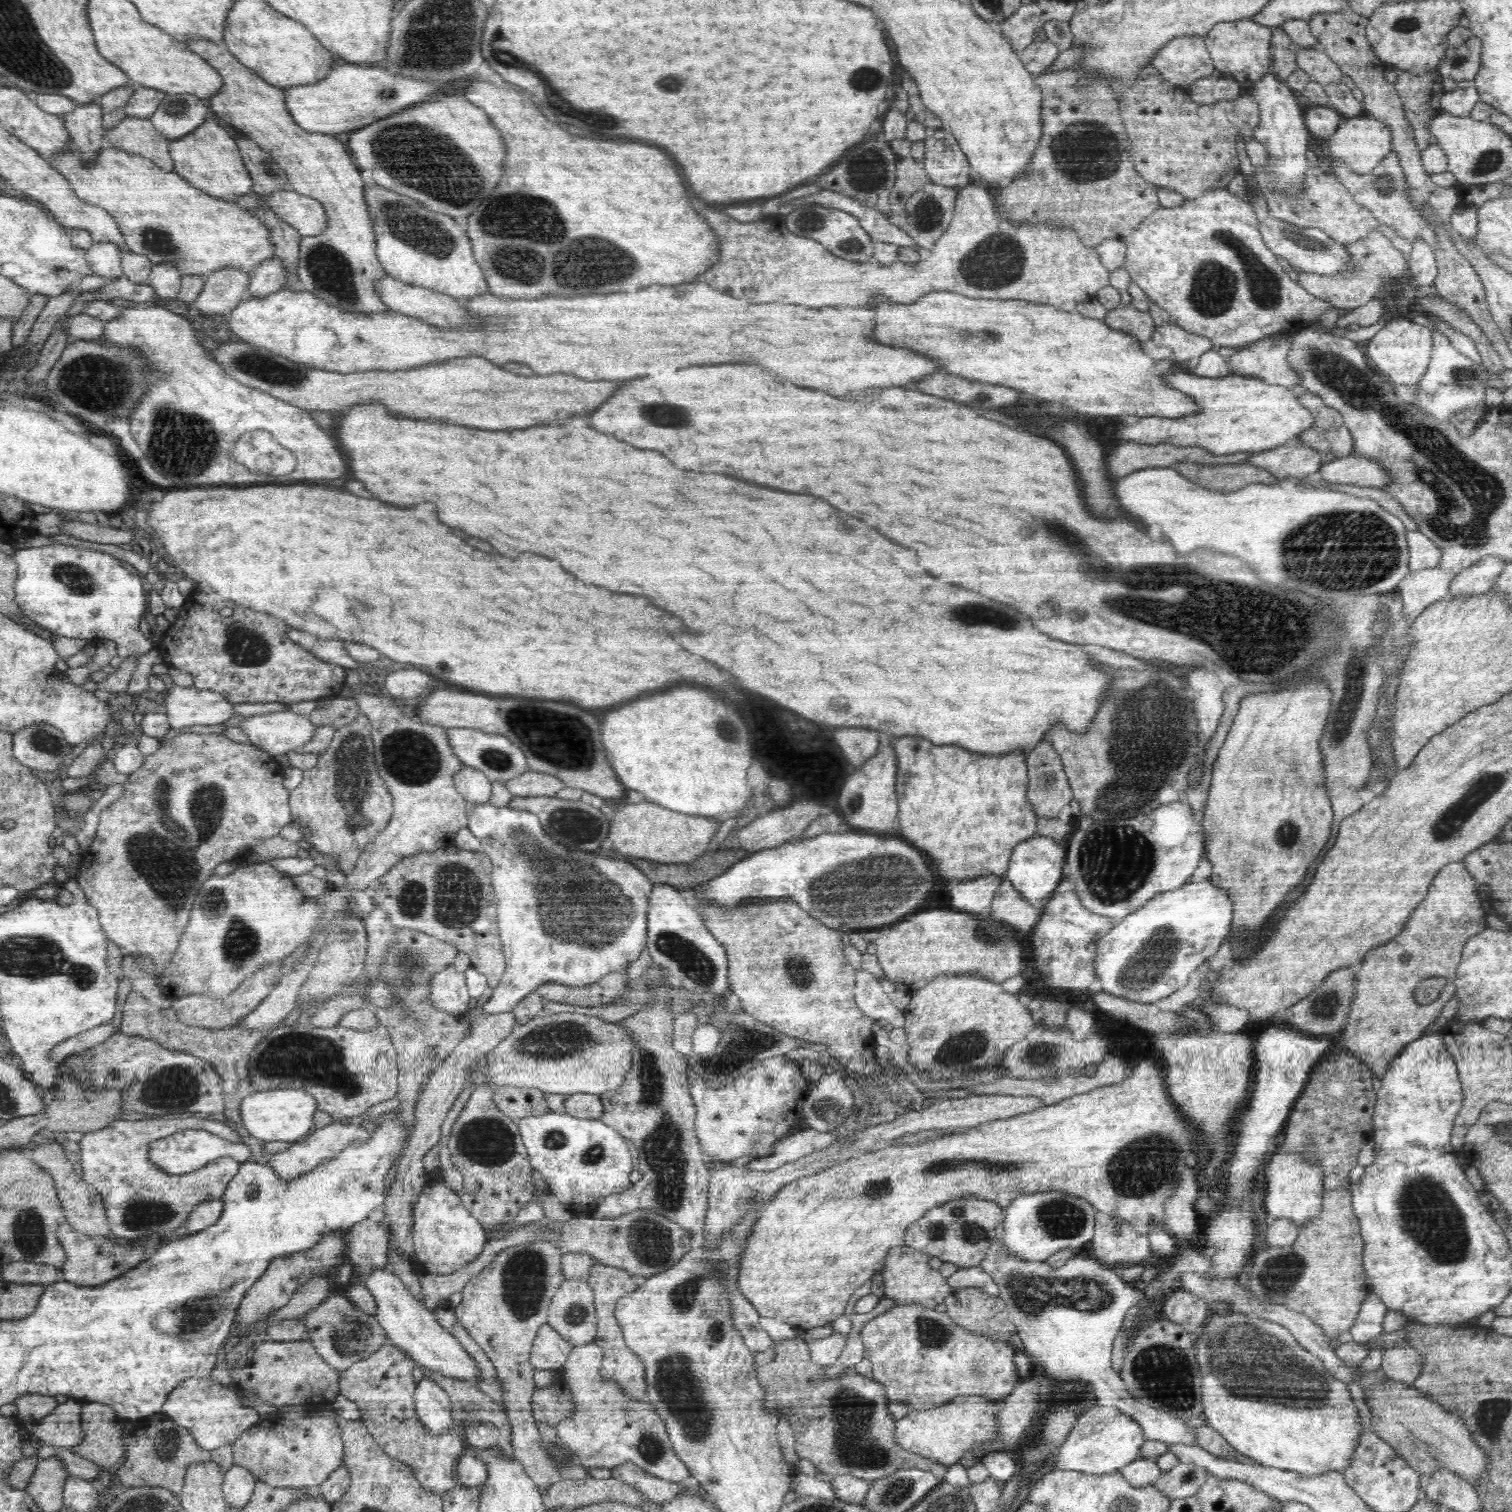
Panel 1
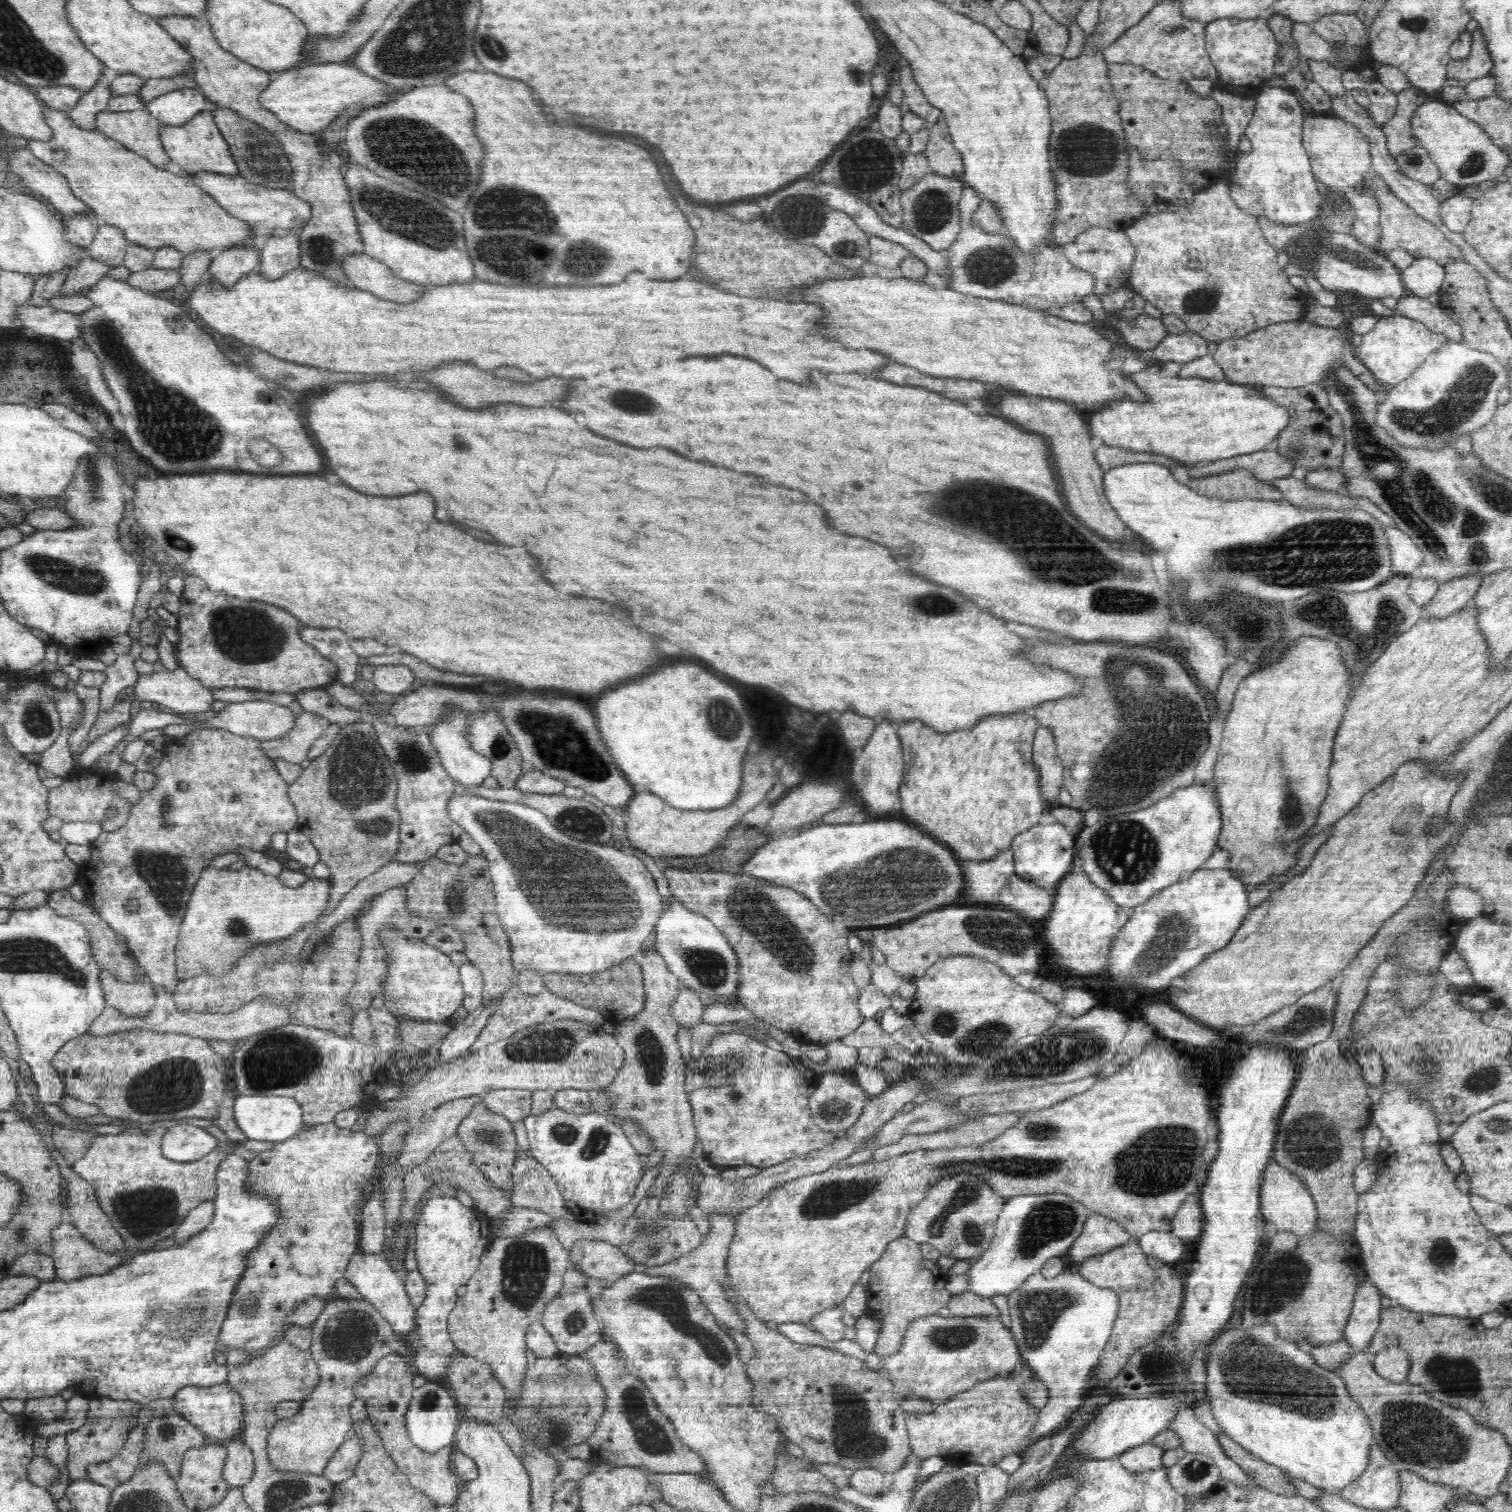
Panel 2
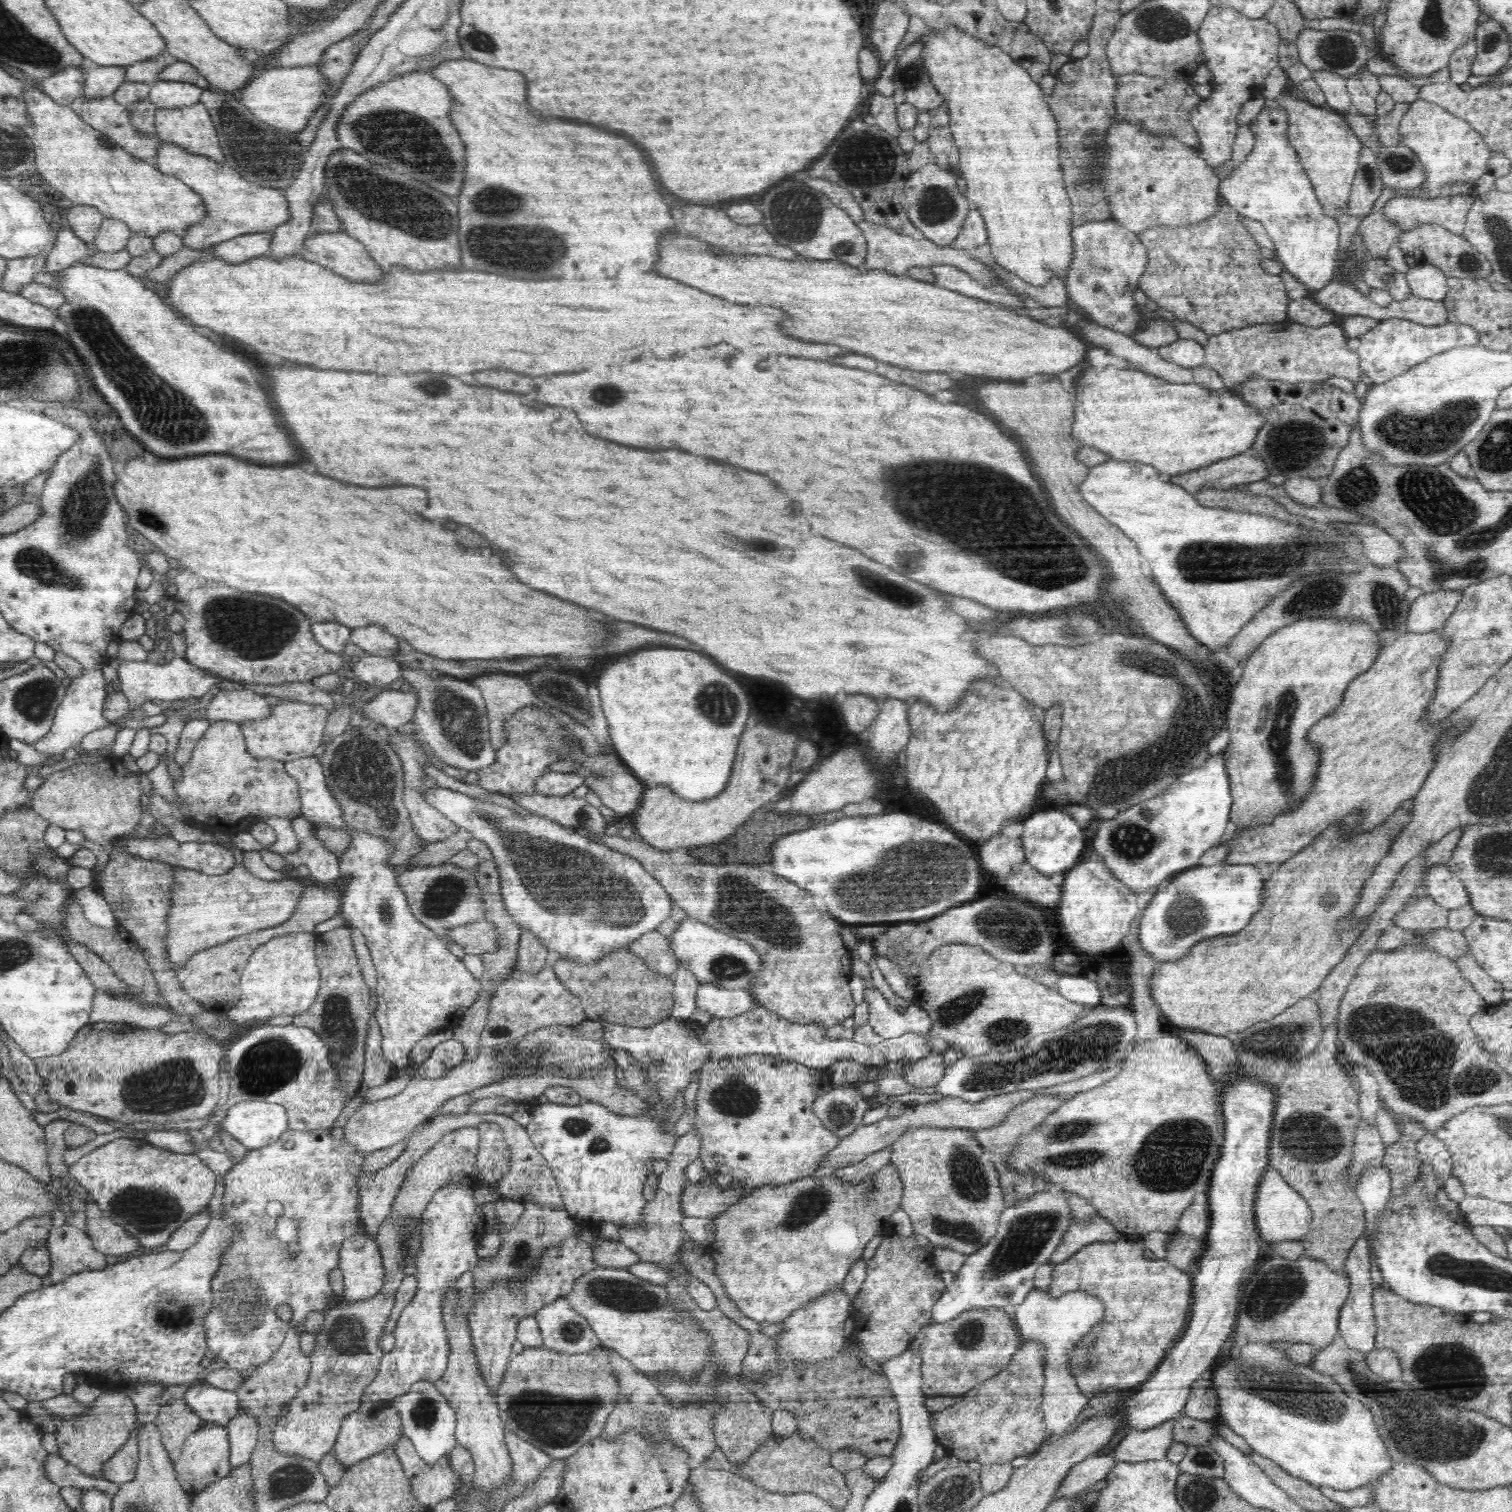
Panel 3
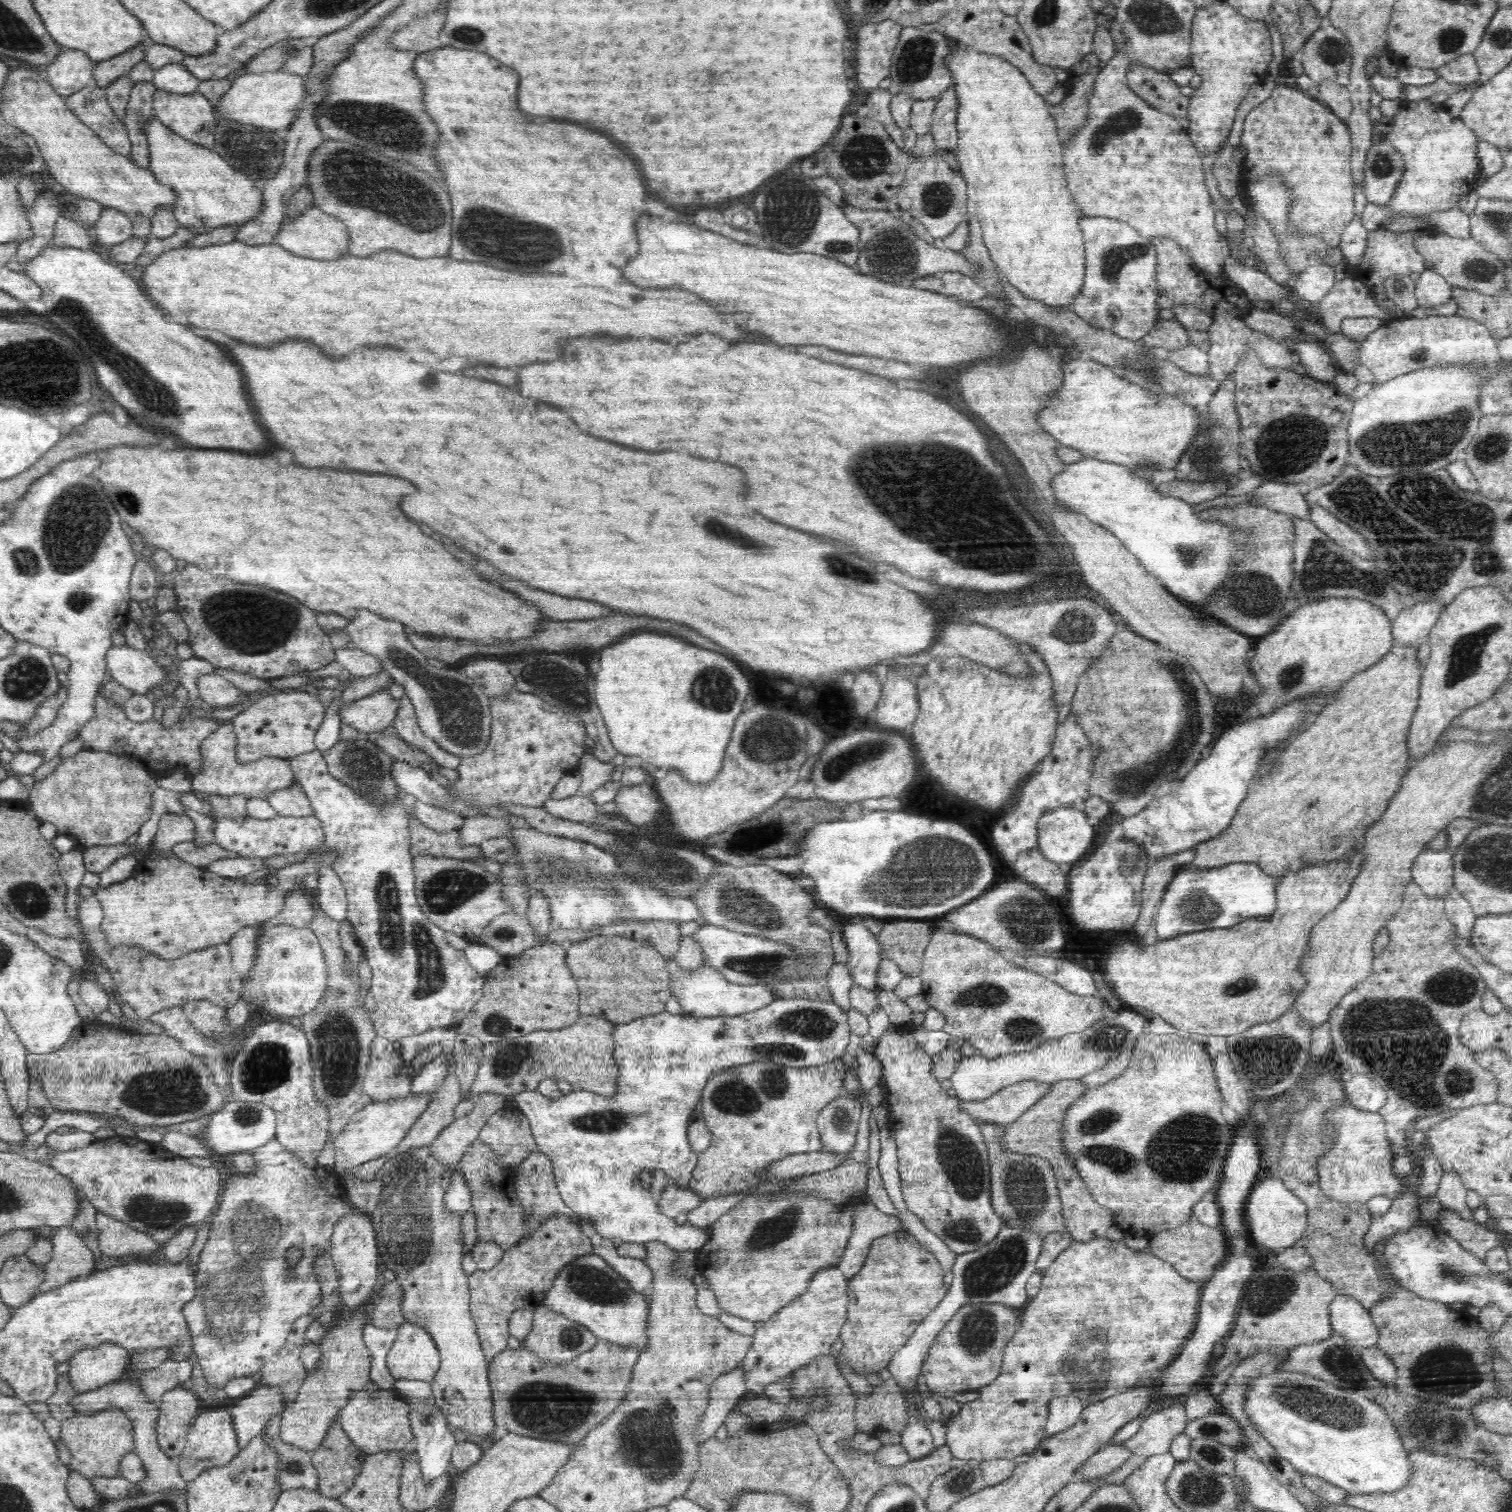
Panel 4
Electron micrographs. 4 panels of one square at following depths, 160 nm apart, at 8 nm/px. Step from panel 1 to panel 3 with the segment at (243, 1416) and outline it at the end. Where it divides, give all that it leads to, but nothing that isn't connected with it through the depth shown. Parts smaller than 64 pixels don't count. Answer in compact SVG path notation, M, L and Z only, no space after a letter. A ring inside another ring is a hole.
M196 1383L185 1392L184 1401L205 1423L227 1426L240 1412L236 1391Z

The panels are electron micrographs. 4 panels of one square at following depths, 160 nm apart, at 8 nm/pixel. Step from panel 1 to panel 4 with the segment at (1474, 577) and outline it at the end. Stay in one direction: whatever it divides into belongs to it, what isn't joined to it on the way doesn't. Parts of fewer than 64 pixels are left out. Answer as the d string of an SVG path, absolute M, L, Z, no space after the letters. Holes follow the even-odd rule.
M1440 601L1416 603L1391 622L1392 636L1401 646L1418 646L1428 638L1446 604Z

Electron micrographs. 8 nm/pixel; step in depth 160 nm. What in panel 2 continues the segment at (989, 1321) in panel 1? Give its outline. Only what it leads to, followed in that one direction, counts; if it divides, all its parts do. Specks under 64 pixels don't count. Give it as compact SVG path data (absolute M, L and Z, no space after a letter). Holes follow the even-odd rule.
M973 1293L952 1296L947 1308L956 1318L1000 1318L995 1299L982 1298Z

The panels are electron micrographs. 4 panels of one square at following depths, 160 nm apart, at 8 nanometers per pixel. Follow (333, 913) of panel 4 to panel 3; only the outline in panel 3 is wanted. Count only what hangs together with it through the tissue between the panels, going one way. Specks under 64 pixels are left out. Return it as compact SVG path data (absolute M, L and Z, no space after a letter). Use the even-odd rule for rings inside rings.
M303 817L292 821L298 850L281 854L287 868L306 867L315 886L332 887L341 881L339 877L339 862L337 856L315 836L314 827Z

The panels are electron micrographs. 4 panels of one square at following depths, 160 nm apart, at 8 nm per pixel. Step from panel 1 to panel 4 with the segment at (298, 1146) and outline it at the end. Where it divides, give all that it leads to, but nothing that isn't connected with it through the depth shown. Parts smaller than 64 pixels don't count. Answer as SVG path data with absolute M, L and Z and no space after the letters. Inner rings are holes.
M276 1138L268 1141L264 1146L259 1146L251 1152L254 1157L254 1168L250 1174L227 1174L223 1180L223 1194L220 1204L214 1216L211 1217L212 1223L208 1234L208 1239L199 1254L199 1260L196 1266L196 1294L192 1301L184 1306L182 1312L184 1319L188 1323L188 1330L192 1338L193 1357L197 1359L200 1368L202 1368L204 1378L210 1386L223 1388L230 1382L230 1379L240 1377L250 1377L256 1372L259 1372L264 1365L269 1362L270 1358L275 1357L279 1351L286 1345L290 1327L301 1317L309 1315L314 1308L323 1300L322 1291L320 1291L320 1282L316 1279L315 1271L313 1270L313 1262L315 1256L322 1251L326 1251L331 1247L330 1237L334 1225L339 1221L340 1217L345 1214L355 1211L349 1196L343 1189L341 1179L332 1171L332 1168L327 1168L314 1164L314 1166L306 1166L299 1156L291 1153L286 1146L282 1146Z

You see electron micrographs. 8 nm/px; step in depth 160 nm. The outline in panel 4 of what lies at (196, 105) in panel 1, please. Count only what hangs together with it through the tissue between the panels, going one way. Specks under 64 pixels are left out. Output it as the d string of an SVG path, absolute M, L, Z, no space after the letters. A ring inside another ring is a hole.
M172 63L155 70L151 81L157 89L187 95L197 90L201 80L190 73L182 63Z

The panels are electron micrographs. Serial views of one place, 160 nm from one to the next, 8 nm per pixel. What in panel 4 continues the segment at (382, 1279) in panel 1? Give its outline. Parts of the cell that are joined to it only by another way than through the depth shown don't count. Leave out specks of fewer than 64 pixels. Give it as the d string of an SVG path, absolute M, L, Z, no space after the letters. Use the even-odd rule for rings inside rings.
M352 1211L339 1218L330 1237L331 1247L328 1251L339 1274L337 1292L341 1305L347 1306L351 1312L362 1306L376 1290L381 1265L375 1236L369 1215Z

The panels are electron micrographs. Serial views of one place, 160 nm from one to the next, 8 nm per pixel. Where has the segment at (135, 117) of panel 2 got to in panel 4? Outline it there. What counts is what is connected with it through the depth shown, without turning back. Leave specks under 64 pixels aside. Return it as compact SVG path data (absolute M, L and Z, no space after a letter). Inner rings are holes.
M91 83L64 99L66 106L82 123L90 127L104 144L118 154L129 156L131 140L127 128L108 104L105 89Z

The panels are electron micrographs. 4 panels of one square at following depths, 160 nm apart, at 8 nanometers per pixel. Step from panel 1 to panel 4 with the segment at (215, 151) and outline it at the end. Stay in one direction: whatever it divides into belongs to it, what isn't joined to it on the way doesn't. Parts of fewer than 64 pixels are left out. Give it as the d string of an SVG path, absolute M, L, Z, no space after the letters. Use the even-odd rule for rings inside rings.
M156 89L153 109L155 118L182 138L208 149L215 145L213 106L200 91L180 95Z

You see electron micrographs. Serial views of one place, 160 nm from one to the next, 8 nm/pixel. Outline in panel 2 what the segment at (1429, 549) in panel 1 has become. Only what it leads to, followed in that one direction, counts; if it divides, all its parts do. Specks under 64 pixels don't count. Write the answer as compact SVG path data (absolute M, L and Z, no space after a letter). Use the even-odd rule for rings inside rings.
M1394 527L1384 530L1387 534L1390 558L1395 572L1410 575L1423 563L1423 552L1414 544L1414 541L1401 530Z

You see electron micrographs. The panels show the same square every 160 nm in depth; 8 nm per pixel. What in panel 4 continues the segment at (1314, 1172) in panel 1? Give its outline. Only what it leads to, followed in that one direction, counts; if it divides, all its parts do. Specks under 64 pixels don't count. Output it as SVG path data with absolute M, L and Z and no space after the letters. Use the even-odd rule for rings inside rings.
M1270 1173L1262 1182L1256 1183L1250 1190L1244 1209L1244 1219L1254 1242L1272 1250L1280 1250L1299 1245L1303 1240L1303 1232L1307 1227L1307 1206L1288 1190L1278 1176Z

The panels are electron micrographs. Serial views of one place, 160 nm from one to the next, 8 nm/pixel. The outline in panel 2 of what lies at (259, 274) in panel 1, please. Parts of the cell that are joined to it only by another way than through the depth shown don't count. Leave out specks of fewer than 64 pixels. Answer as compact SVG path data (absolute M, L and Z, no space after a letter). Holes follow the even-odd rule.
M301 229L273 235L260 250L258 273L270 280L276 280L300 267L300 233Z

